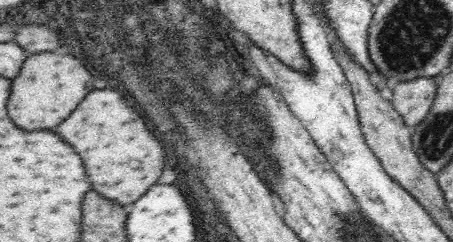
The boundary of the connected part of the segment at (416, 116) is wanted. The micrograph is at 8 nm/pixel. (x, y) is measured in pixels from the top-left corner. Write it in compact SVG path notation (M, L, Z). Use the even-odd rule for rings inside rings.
M420 77L398 83L390 101L406 125L416 128L430 113L436 93L434 77Z

